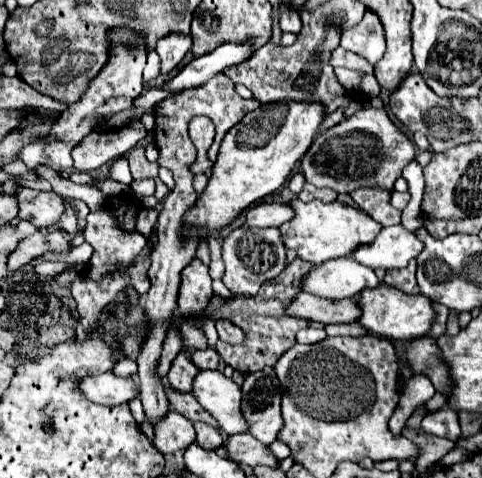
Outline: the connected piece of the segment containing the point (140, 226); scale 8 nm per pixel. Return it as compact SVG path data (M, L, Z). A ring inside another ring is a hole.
M142 209L140 215L136 217L136 231L140 231L142 235L150 235L152 233L152 227L156 225L156 219L158 219L158 211L156 209Z

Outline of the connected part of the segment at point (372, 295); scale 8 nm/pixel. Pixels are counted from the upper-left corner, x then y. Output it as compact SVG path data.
M382 283L376 289L364 289L364 293L358 295L358 307L362 309L358 323L376 337L386 337L390 341L408 341L414 337L422 337L430 331L430 323L434 319L430 303L432 301L424 295L408 295Z

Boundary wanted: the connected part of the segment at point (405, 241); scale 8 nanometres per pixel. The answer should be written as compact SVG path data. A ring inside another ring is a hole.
M402 225L384 227L380 235L370 245L360 245L350 257L362 265L372 269L402 269L410 259L418 257L424 245L416 239L416 235Z

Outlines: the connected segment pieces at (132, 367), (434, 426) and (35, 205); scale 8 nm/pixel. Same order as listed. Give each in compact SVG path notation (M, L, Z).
M124 357L122 361L118 361L116 365L114 365L114 369L112 369L112 373L116 373L118 377L130 377L130 375L134 375L138 371L138 365L136 365L136 359L132 359L132 357Z
M444 405L442 409L426 415L422 419L422 429L430 435L438 435L438 437L448 437L450 441L458 441L460 439L460 423L458 423L458 415Z
M20 189L20 217L32 221L34 227L50 227L56 223L60 213L64 211L62 199L54 191L36 191L36 189Z

